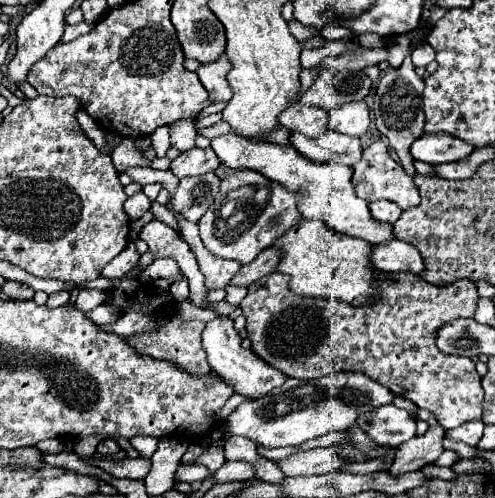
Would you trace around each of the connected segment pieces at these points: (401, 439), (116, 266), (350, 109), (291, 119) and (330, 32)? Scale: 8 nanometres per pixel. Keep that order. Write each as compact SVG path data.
M394 404L364 412L362 416L358 416L358 426L378 446L398 448L398 444L404 444L406 440L416 436L416 420L410 416L410 412Z
M130 242L130 244L102 270L102 278L120 278L120 276L128 274L128 272L136 266L138 258L140 258L140 254L136 252L134 244Z
M350 102L330 110L330 128L348 136L364 136L370 124L366 102Z
M292 104L286 112L280 114L280 124L288 128L290 132L300 132L310 138L322 136L322 132L328 130L328 112L314 106L302 106Z
M329 24L320 32L325 40L339 40L345 38L345 34L352 34L352 32L345 27Z

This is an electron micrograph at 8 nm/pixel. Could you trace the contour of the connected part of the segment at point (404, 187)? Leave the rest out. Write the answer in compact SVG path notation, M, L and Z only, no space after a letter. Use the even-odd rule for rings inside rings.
M374 142L374 144L366 146L364 154L362 154L362 160L356 162L352 168L354 168L352 184L354 184L356 192L358 192L358 196L364 198L366 202L370 202L370 200L390 200L390 202L396 202L402 210L414 208L414 206L420 204L418 186L402 170L402 166L398 166L394 162L394 158L388 154L388 148L386 148L384 142Z

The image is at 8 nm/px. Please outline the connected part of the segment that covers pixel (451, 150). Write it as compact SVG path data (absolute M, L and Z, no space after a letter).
M422 134L410 146L410 154L414 160L422 160L428 164L444 164L444 162L458 162L470 156L474 148L464 140L454 140L454 136L440 134Z

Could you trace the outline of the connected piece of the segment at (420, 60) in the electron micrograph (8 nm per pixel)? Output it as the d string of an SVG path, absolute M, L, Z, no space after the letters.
M424 42L422 46L418 46L412 52L412 62L414 62L414 66L428 66L434 60L434 56L436 56L436 52L432 50L432 46L428 42Z

